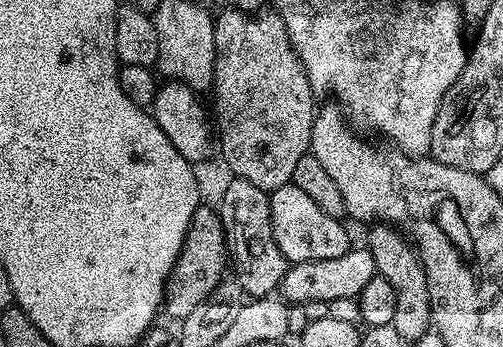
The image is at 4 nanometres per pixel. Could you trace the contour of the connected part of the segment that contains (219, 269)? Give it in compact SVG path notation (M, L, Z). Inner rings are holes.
M199 203L192 215L192 223L188 223L188 231L184 235L184 243L180 255L166 280L166 296L164 313L175 319L192 315L194 308L212 291L228 273L228 242L226 229L222 226L222 216L213 204Z

